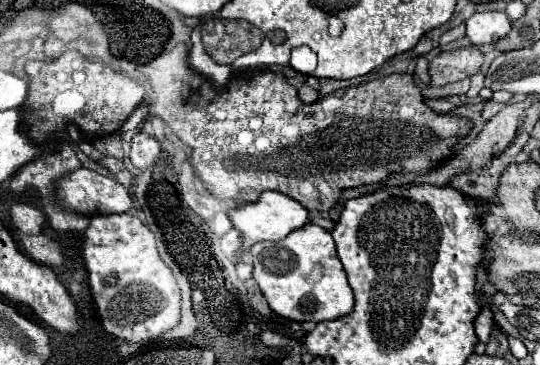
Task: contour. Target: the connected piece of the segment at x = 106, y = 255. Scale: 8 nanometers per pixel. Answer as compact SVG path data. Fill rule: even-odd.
M93 216L85 230L85 266L105 332L125 342L149 342L179 322L179 288L169 266L159 258L155 238L137 216Z

